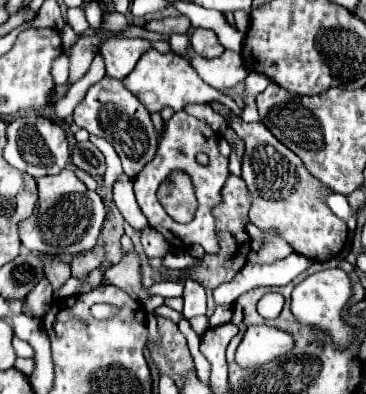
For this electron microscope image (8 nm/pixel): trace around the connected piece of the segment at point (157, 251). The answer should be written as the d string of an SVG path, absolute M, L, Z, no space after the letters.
M151 227L141 229L141 245L143 245L143 251L149 259L153 259L153 257L161 259L171 251L169 243L159 233L155 233Z

